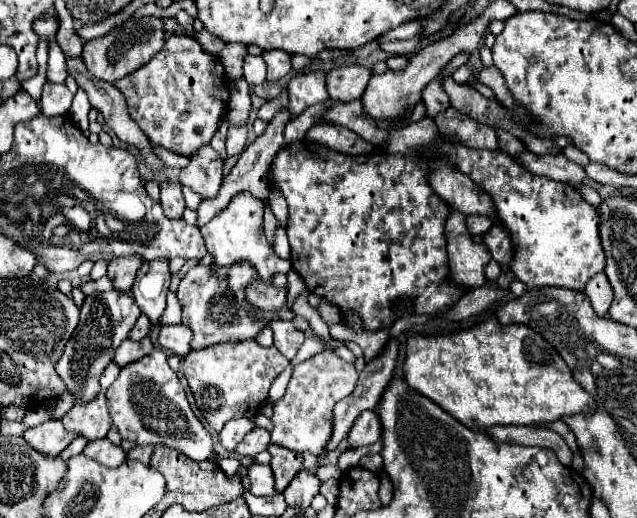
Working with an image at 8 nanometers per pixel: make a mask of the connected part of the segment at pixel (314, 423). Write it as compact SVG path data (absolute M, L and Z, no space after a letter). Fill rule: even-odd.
M331 347L295 365L285 397L273 405L275 429L271 433L271 443L283 445L297 453L311 451L315 455L321 455L325 449L325 443L329 441L333 407L337 401L353 393L355 383L357 383L355 367L351 363L345 363L341 357L337 357Z

